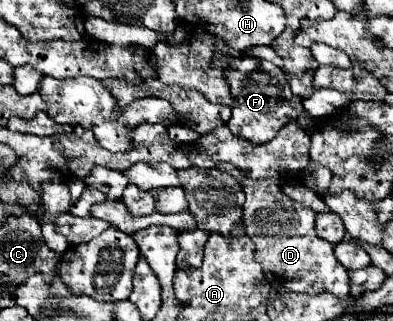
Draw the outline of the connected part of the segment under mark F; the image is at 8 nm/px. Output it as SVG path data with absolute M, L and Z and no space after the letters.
M251 57L231 59L225 69L225 79L235 99L233 115L227 121L227 127L251 143L267 143L285 123L297 119L305 111L303 103L291 95L283 71L269 61Z

